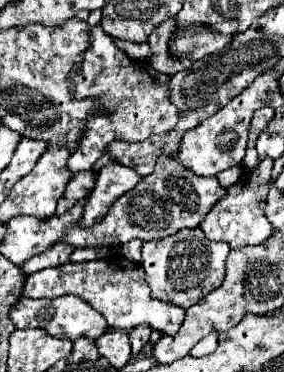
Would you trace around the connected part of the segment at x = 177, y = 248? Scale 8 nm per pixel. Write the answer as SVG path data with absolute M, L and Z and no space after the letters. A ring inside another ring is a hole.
M181 229L167 239L145 241L141 247L141 265L147 273L147 283L155 299L189 309L201 297L223 283L225 259L229 251L231 249L227 243L205 239L205 233L201 229Z

